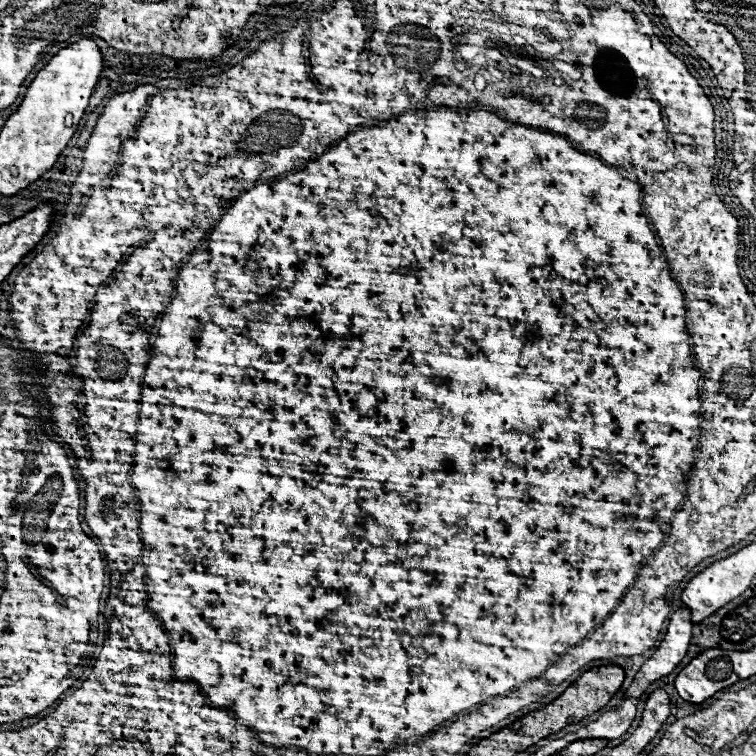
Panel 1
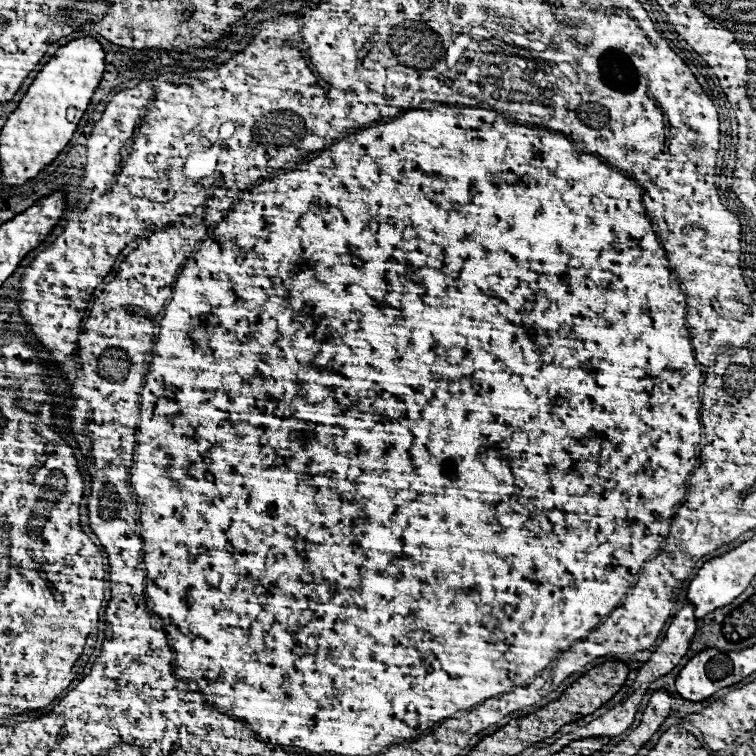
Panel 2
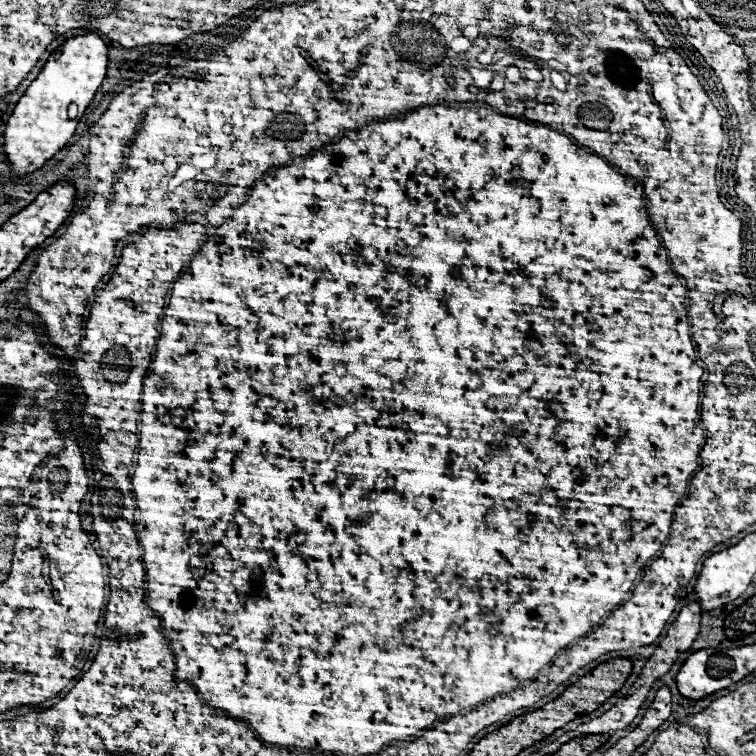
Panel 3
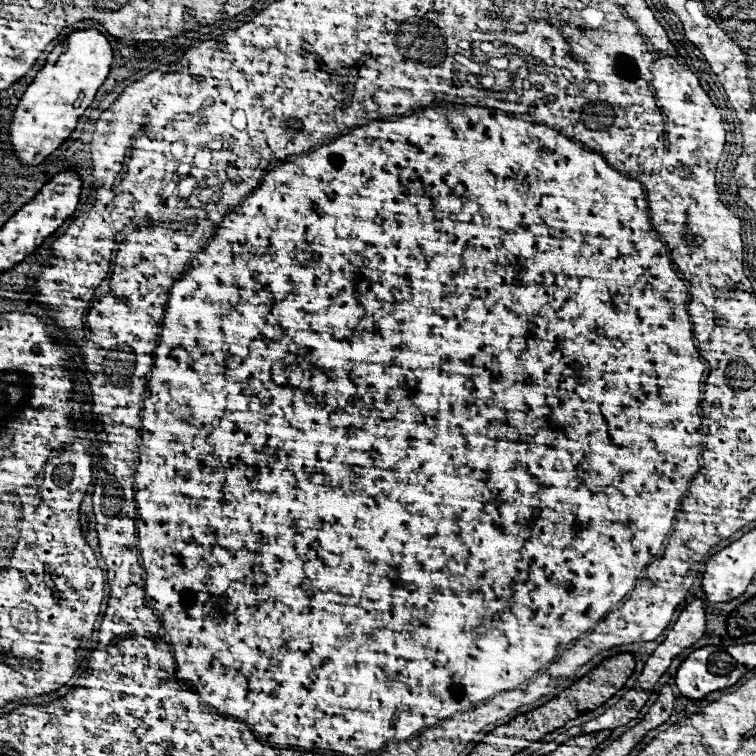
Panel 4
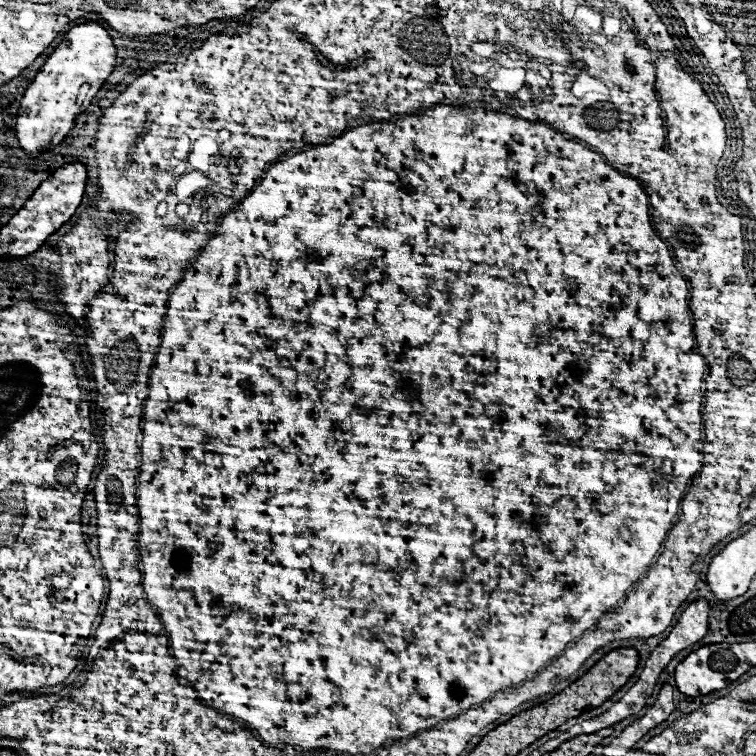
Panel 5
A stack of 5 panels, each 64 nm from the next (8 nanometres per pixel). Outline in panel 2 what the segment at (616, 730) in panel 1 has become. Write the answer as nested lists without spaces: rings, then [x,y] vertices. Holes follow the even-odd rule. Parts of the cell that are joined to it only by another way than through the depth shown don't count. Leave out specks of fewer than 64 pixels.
[[[624,700],[618,706],[614,706],[612,710],[608,710],[606,714],[602,714],[600,718],[578,728],[578,734],[580,734],[580,738],[594,738],[594,736],[614,738],[630,728],[630,724],[634,722],[634,716],[636,716],[634,702]]]

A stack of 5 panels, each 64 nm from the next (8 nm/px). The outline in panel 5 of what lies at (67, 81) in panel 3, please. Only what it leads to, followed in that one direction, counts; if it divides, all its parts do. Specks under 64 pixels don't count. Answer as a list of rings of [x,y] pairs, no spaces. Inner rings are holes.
[[[88,22],[74,26],[64,40],[58,44],[58,48],[48,56],[46,64],[40,68],[28,90],[24,92],[18,108],[16,118],[16,138],[20,142],[20,148],[26,152],[26,156],[38,156],[44,150],[50,150],[58,146],[74,128],[76,118],[90,106],[90,100],[96,96],[96,92],[102,88],[110,72],[114,70],[116,62],[116,48],[114,42],[100,24]],[[88,84],[88,96],[84,98],[82,106],[76,104],[80,88]]]

